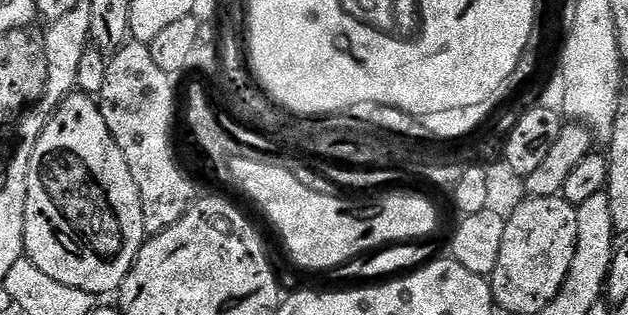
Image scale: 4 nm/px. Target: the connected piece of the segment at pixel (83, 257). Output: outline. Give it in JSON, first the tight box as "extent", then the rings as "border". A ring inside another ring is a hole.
{"extent":[24,93,146,297],"border":[[[73,93],[61,101],[52,120],[42,129],[38,137],[38,145],[34,145],[34,153],[30,157],[28,170],[28,192],[26,193],[26,209],[24,210],[24,254],[33,263],[46,273],[46,277],[54,277],[54,281],[62,281],[62,285],[70,285],[74,289],[86,289],[86,293],[103,297],[119,292],[122,281],[130,273],[134,261],[138,257],[141,247],[146,242],[144,230],[144,210],[142,197],[138,193],[138,185],[134,181],[134,173],[130,173],[130,165],[126,165],[126,157],[122,157],[122,149],[114,141],[110,129],[106,129],[106,121],[102,121],[99,102],[91,95]]]}

